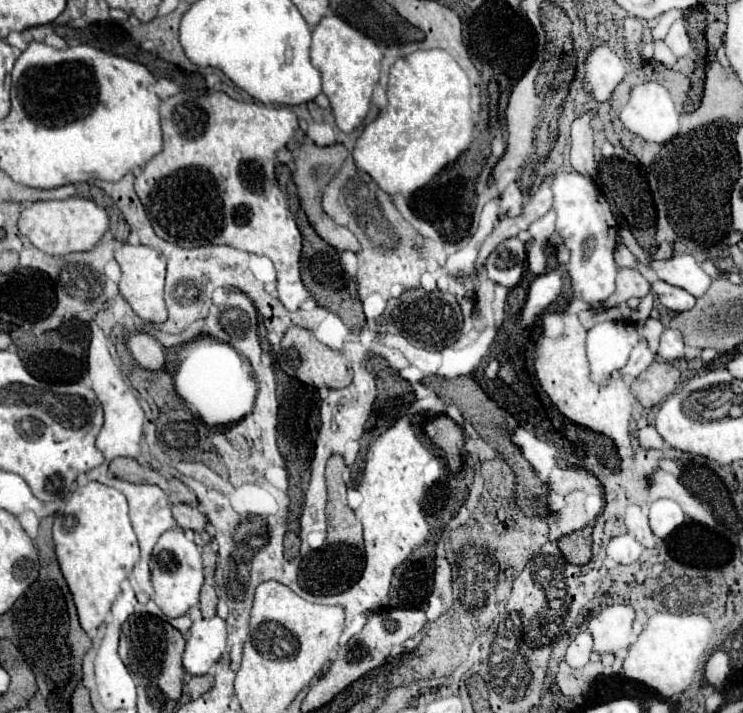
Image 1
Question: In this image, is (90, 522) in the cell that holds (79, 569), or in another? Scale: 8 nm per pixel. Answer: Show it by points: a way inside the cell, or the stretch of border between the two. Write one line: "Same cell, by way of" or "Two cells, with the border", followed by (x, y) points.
Same cell, by way of (83, 545)

